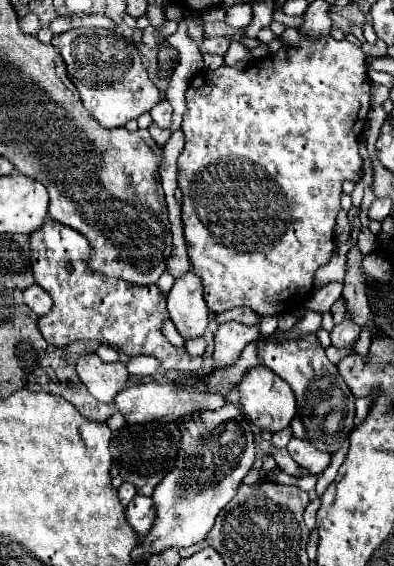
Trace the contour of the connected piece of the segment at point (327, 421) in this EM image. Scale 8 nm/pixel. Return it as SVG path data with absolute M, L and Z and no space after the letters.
M303 335L297 339L275 343L269 337L261 337L259 357L265 367L289 383L297 397L297 415L291 421L293 437L313 443L319 451L335 453L349 431L353 429L355 419L355 397L339 375L337 367L327 359L325 349L321 347L315 335Z

